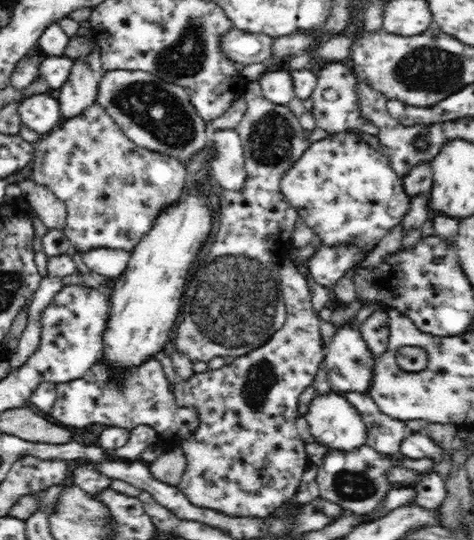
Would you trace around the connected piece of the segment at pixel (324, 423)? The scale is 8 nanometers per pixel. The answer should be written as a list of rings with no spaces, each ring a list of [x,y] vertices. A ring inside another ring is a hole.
[[[330,391],[314,397],[305,415],[311,435],[316,442],[327,447],[328,450],[340,450],[349,453],[366,445],[367,427],[365,422],[360,419],[361,416],[358,411],[342,394]]]

